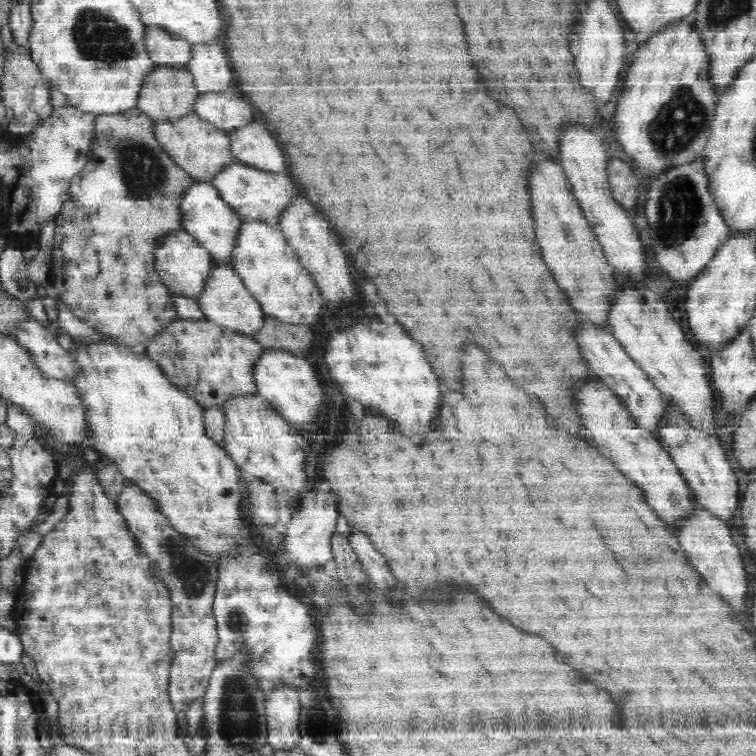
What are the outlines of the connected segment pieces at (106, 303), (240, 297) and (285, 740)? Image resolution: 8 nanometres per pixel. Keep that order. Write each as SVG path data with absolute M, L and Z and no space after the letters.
M137 106L133 109L126 109L115 114L100 114L97 116L94 128L94 140L89 153L86 166L73 179L62 210L56 216L56 230L54 245L51 247L52 266L50 269L50 281L58 290L61 300L70 309L70 312L77 316L82 322L94 327L101 332L106 339L121 346L146 346L154 337L160 334L167 326L179 321L179 314L175 307L173 293L165 282L160 278L155 269L156 251L162 241L184 230L183 218L186 215L181 207L182 201L188 196L190 188L199 182L194 176L188 174L178 163L164 151L164 147L156 139L156 121L150 119Z
M215 266L202 296L197 301L206 320L247 337L253 338L266 322L267 314L259 300L246 288L244 281L232 266Z
M278 687L266 698L266 728L268 743L278 752L298 749L300 742L300 693L288 687Z

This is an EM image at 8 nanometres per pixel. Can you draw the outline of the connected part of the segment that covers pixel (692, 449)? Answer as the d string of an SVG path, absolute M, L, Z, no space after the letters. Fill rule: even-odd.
M674 405L670 406L670 413L667 416L665 425L656 434L658 439L689 482L698 506L720 520L728 522L740 506L740 486L723 444L709 432L697 431L690 427Z

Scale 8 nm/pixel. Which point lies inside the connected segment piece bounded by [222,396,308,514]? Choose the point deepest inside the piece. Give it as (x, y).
(263, 444)

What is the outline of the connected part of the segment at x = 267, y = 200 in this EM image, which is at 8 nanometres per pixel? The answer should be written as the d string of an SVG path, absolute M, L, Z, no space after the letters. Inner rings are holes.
M234 163L227 166L213 184L217 187L222 198L240 215L244 223L261 222L268 226L279 226L283 214L296 202L296 186L290 175L282 175L244 163Z

